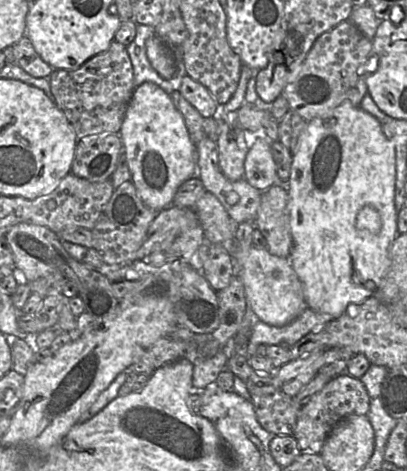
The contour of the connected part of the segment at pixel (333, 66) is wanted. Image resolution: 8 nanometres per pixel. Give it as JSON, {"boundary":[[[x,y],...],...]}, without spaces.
{"boundary":[[[343,21],[331,30],[320,35],[314,42],[302,67],[295,79],[288,83],[283,95],[293,111],[307,122],[325,116],[345,101],[353,106],[360,106],[363,97],[367,94],[366,79],[372,74],[368,61],[373,54],[372,42],[351,21]]]}

